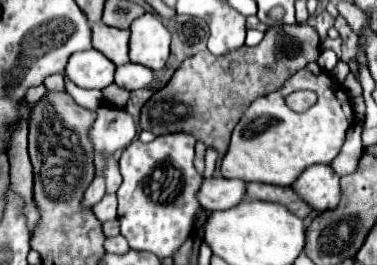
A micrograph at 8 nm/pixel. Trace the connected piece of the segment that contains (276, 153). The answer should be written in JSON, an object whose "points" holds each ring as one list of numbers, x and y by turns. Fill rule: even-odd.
{"points":[[306,67,306,69,298,71,282,89,252,101,252,105,246,109,246,113,242,115,242,119,238,121,238,125,232,131,228,153,222,159,222,175,226,179,240,179,246,183,258,181,258,183,270,183,270,185,292,185,306,167,310,167,314,163,332,163,334,161,334,157,338,155,338,151,342,147,344,133,352,123,354,123,354,109,352,109,346,89,338,81,334,81,326,71,320,71,318,67,310,71],[298,89,310,89,318,95,316,105,312,105,310,109,306,109,302,113,294,113,286,105,286,97]]}

